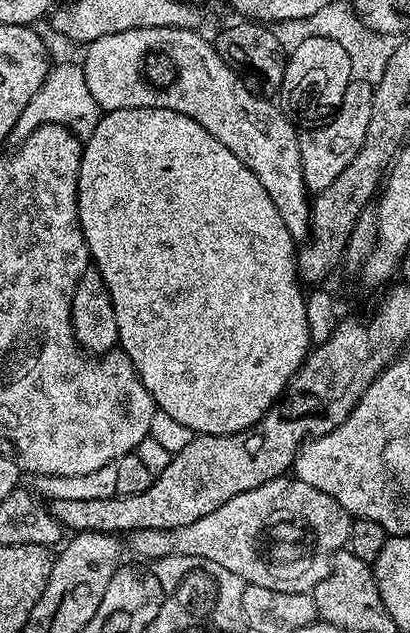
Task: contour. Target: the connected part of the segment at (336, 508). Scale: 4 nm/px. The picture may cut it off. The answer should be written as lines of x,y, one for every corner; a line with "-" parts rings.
279,478
264,482
264,486
256,486
256,490
236,494
236,498
228,498
224,506
212,510
212,514
204,518
196,518
196,522
188,526
168,528
165,532
144,530
133,540
135,550
142,556
153,557
155,553
158,556
192,555
197,562
206,560
207,565
215,564
232,570
245,585
268,586
268,590
284,590
288,594
313,593
315,586
328,578
334,555
347,547
351,523
350,513
336,502
336,498
324,494
324,490
316,490
316,486
308,486
308,482

